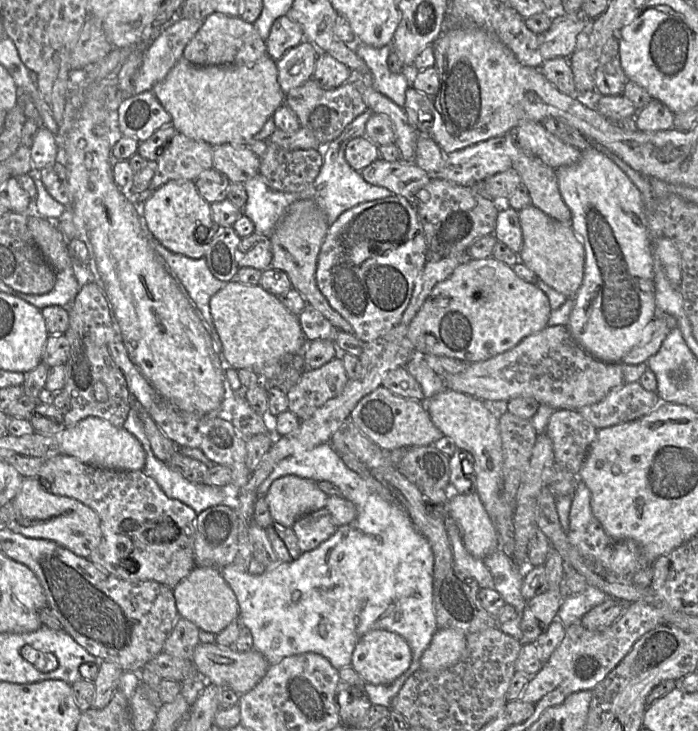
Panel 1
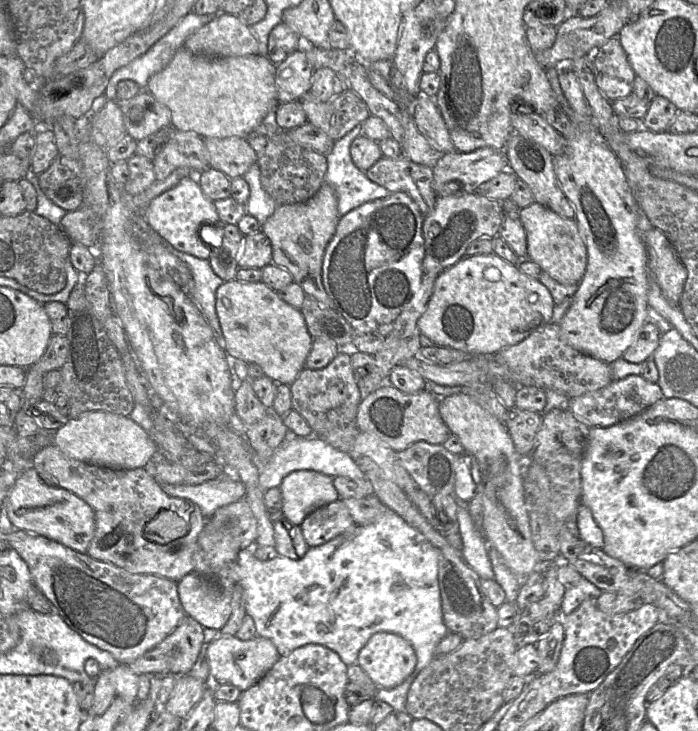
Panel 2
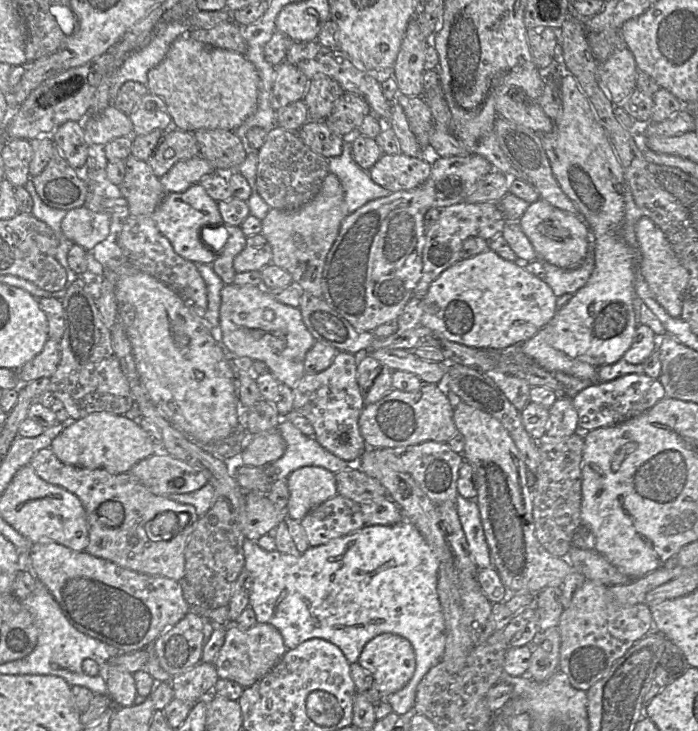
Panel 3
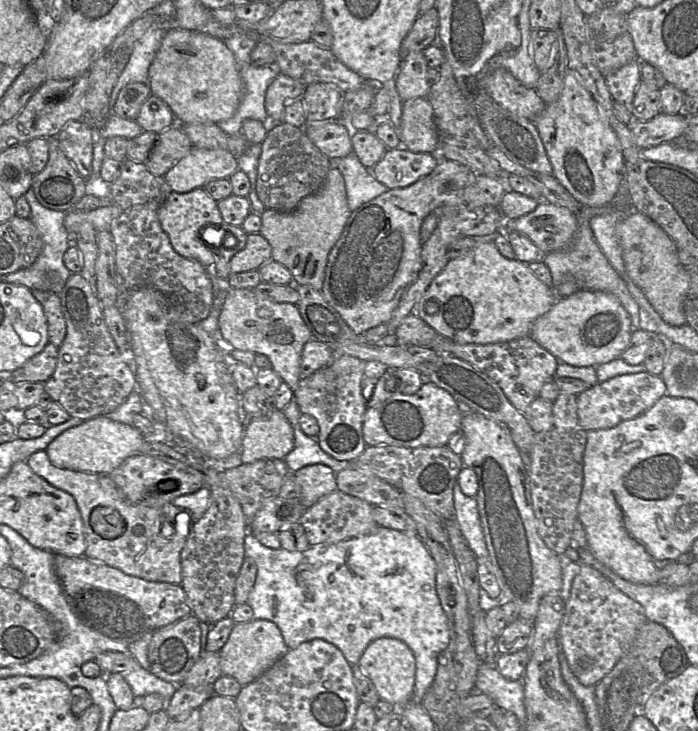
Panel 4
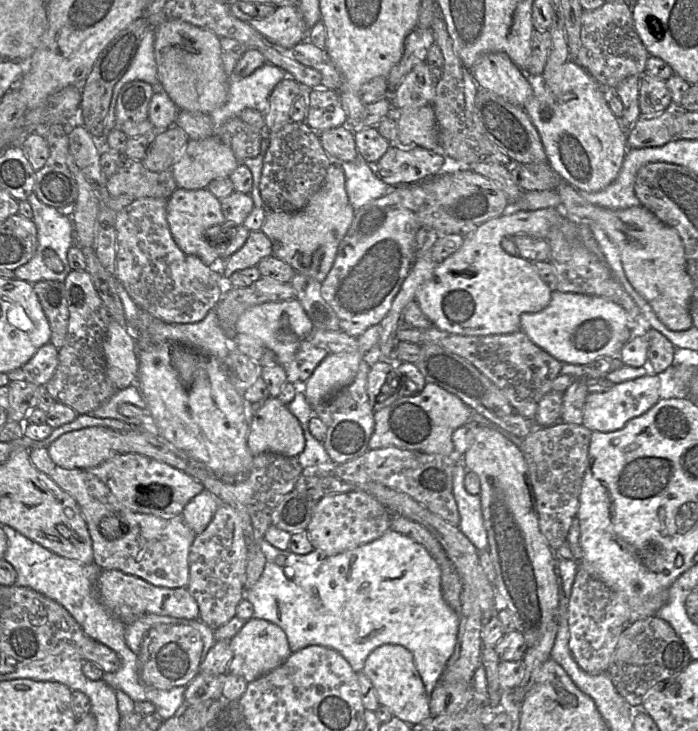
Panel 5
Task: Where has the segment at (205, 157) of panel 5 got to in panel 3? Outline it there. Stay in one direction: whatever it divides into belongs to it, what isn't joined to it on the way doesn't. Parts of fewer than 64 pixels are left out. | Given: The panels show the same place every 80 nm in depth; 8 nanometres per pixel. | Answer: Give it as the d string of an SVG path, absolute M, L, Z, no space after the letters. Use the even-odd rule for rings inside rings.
M198 155L178 161L160 178L160 182L166 193L181 193L214 172L216 172L214 167L205 158Z

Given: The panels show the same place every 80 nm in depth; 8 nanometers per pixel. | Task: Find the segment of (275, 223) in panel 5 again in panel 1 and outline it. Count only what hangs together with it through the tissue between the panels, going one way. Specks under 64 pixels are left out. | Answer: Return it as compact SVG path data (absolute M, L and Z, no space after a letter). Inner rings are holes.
M304 199L292 203L270 236L272 246L270 267L287 273L292 287L300 292L307 304L321 312L335 328L352 333L352 326L330 306L316 283L318 256L329 226L325 211L315 200Z

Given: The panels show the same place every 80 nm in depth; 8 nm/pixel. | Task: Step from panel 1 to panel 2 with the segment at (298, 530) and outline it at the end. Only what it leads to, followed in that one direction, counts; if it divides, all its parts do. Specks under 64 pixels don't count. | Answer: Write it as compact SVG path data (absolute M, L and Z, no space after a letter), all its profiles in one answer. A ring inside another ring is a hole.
M342 499L312 511L302 522L301 529L309 547L323 545L355 525Z

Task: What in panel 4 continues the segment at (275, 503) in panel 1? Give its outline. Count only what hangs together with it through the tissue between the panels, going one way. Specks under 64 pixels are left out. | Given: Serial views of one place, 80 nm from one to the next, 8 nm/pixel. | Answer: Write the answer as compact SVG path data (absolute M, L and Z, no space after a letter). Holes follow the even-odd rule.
M324 464L305 466L294 473L301 487L301 503L309 508L337 490L336 473Z

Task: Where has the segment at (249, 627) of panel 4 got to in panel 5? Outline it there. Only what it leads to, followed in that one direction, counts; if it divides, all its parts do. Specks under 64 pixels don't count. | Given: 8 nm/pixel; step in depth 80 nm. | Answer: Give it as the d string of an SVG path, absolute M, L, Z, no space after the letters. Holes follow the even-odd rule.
M255 618L245 622L243 627L230 640L230 647L233 656L227 672L243 677L247 683L275 669L292 653L287 637L279 626L267 620Z

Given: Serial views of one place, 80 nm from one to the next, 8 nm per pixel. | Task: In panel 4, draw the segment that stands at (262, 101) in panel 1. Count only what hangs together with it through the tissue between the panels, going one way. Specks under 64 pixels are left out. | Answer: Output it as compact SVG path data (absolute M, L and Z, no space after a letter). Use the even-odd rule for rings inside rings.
M185 29L167 30L149 68L148 86L152 95L168 105L180 125L195 122L217 124L230 119L243 94L236 58L224 40Z

